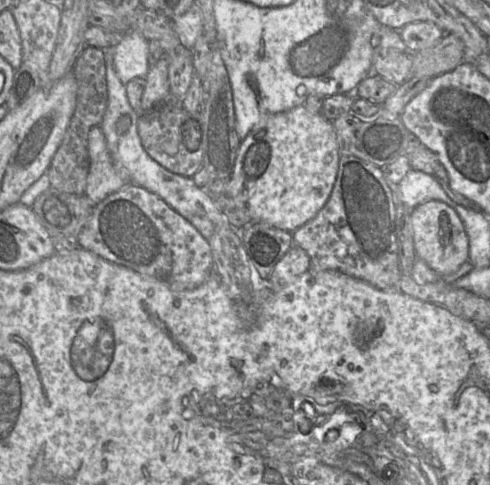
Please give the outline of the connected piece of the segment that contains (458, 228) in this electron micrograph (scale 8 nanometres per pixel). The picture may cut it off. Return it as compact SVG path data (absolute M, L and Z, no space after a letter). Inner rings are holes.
M429 200L411 212L414 249L417 258L441 276L455 273L469 260L469 240L457 212L442 201Z

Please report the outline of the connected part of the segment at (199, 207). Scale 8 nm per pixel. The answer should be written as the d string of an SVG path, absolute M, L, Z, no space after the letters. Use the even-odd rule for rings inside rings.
M106 47L102 49L105 56L106 63L106 81L108 90L108 104L103 120L100 124L100 128L103 131L108 149L111 153L112 159L123 174L129 179L131 184L141 186L158 196L160 196L166 203L168 203L173 209L186 218L207 240L215 232L215 229L229 228L230 224L227 216L219 209L210 194L206 189L198 187L193 178L185 177L169 171L156 162L144 149L141 139L138 134L138 118L139 113L134 111L127 98L126 87L117 77L114 64L113 64L113 50L114 47Z

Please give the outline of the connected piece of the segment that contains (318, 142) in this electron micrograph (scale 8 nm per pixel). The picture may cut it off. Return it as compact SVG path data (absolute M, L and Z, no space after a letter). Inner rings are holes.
M304 105L286 112L265 114L240 143L226 195L244 206L251 222L266 222L293 232L313 219L327 202L337 177L339 160L340 148L333 122L322 114L313 114Z

